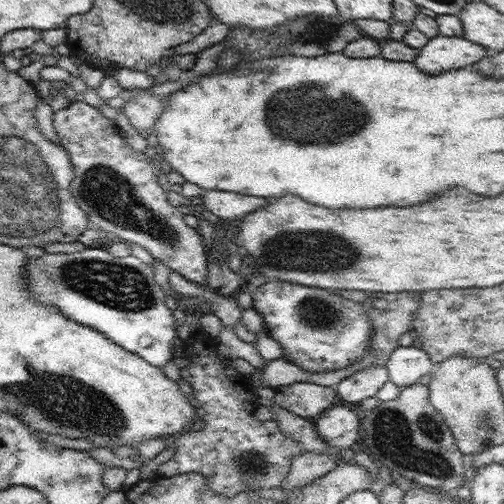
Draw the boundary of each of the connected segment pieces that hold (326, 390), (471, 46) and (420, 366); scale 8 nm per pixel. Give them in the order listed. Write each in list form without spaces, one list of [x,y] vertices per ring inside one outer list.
[[[295,382],[288,386],[273,388],[278,406],[295,412],[302,418],[323,414],[338,403],[334,387],[322,386],[310,382]]]
[[[439,34],[419,49],[414,64],[424,72],[437,75],[460,67],[470,67],[488,54],[488,50],[464,37]]]
[[[399,345],[390,355],[385,367],[389,372],[389,380],[403,389],[430,374],[435,364],[424,349]]]

